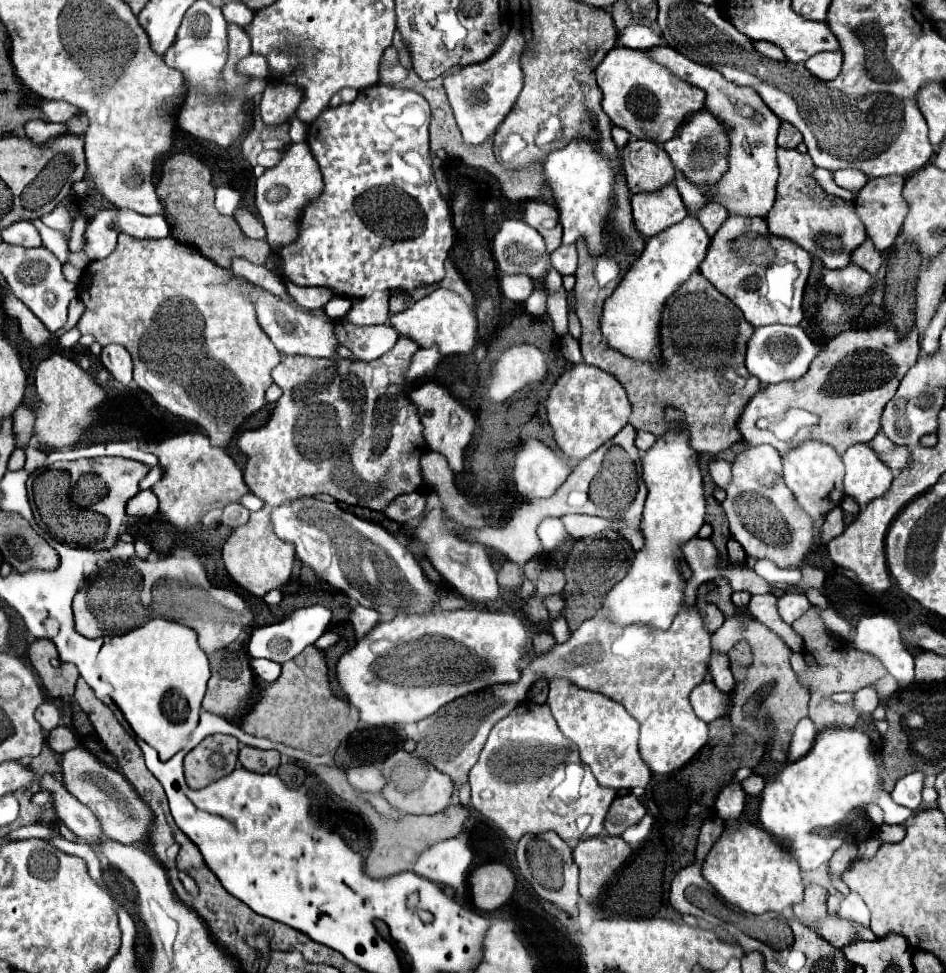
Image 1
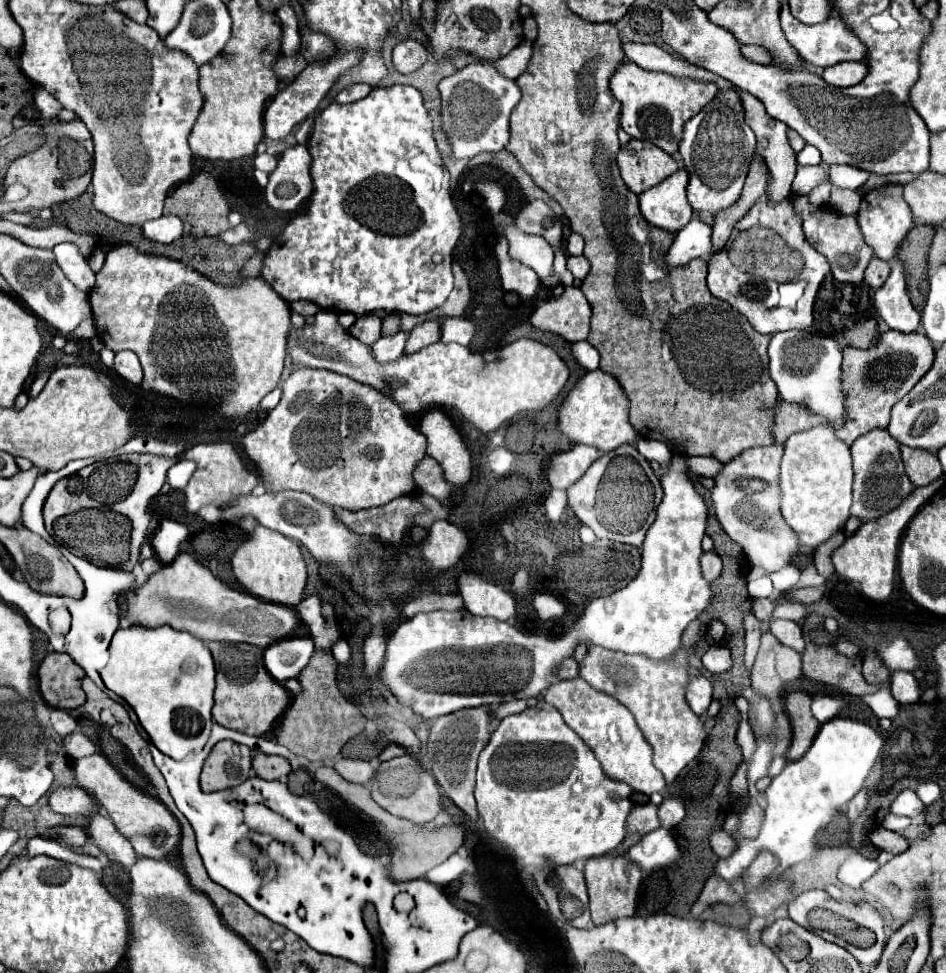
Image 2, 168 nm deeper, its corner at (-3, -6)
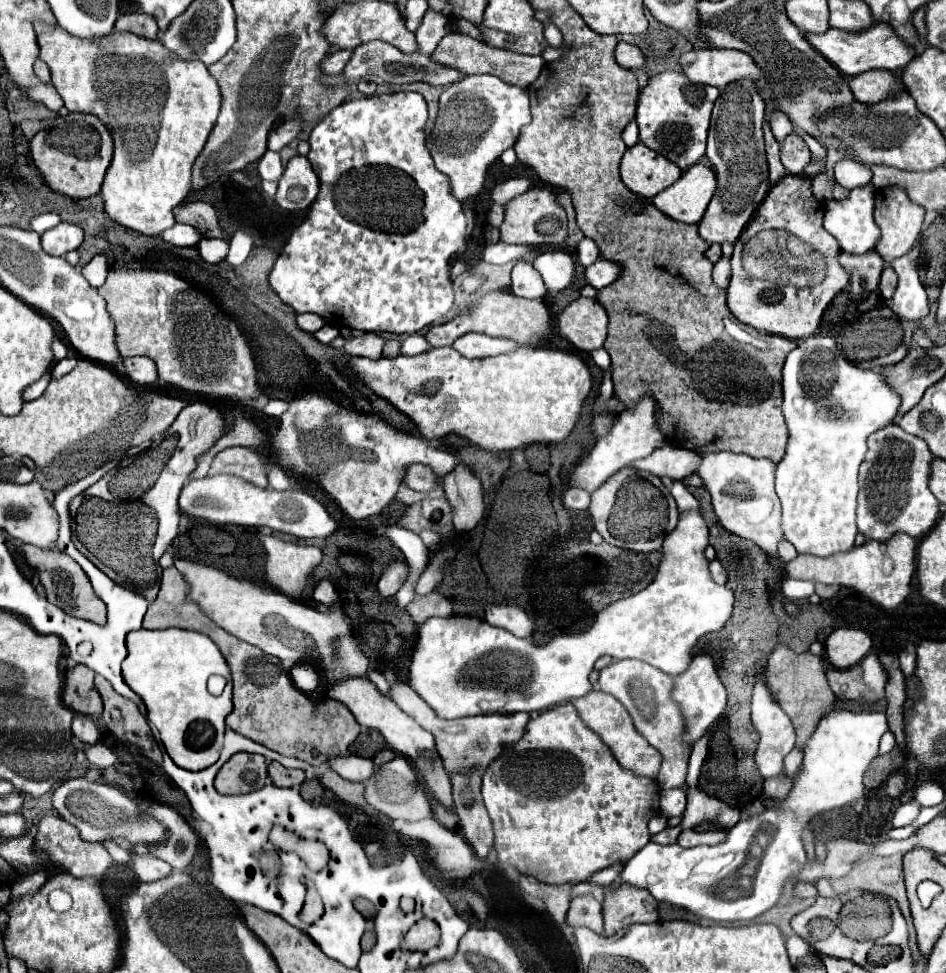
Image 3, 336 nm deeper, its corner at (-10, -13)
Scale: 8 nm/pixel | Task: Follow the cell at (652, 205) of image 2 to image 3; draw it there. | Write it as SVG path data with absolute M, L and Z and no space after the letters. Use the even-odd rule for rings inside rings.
M698 162L678 182L654 196L654 206L666 216L684 224L698 224L716 190L716 172L710 164Z

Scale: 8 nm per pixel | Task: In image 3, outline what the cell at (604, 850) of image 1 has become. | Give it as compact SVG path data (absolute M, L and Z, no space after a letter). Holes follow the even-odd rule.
M608 888L604 898L604 934L614 936L618 930L636 922L656 922L658 902L640 888Z

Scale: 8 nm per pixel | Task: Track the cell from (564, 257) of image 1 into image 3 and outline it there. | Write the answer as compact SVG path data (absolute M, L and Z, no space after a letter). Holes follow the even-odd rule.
M598 260L598 264L592 264L590 268L586 268L588 284L592 284L598 290L612 284L616 278L620 278L620 274L622 274L622 268L610 260Z

